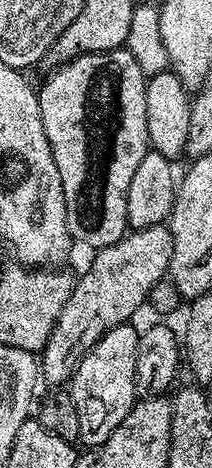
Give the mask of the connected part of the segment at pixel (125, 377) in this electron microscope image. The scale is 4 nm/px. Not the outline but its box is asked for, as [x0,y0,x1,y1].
[68,322,139,448]

